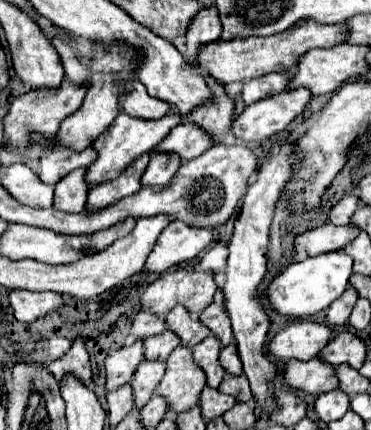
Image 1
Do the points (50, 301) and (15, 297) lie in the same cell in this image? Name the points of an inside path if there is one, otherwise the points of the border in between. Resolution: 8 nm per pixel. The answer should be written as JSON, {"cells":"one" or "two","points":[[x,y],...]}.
{"cells":"one","points":[[18,303]]}

